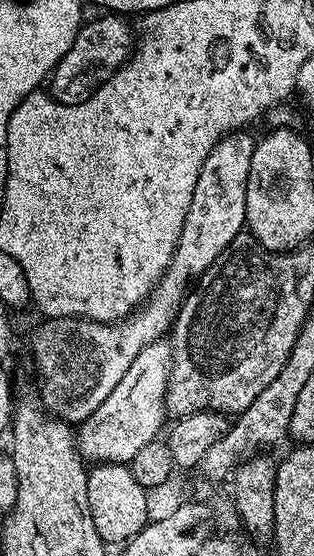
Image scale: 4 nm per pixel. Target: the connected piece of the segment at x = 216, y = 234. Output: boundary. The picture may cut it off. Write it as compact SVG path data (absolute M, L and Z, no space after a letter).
M249 131L229 132L204 158L204 166L200 166L200 178L196 178L196 186L192 190L192 206L188 206L188 214L184 218L184 226L180 230L178 244L174 247L174 258L158 280L158 285L150 291L150 295L134 309L125 320L113 324L101 324L99 320L80 320L77 318L50 318L38 328L34 336L34 368L38 371L38 384L42 387L40 399L47 412L71 426L81 425L89 418L92 410L116 390L120 378L132 366L132 358L144 350L154 340L161 339L171 331L178 309L186 299L192 282L197 281L202 273L220 258L220 254L232 242L232 238L243 235L246 228L246 191L248 190L248 170L252 170L252 154L256 143Z

